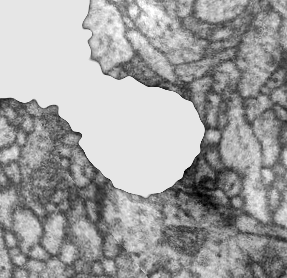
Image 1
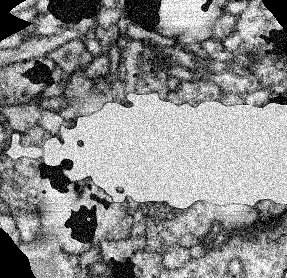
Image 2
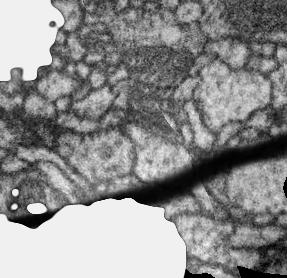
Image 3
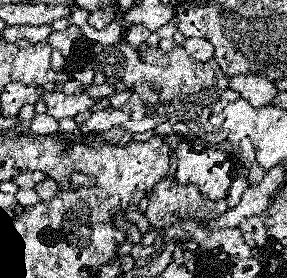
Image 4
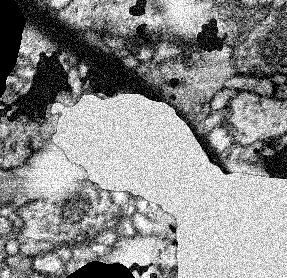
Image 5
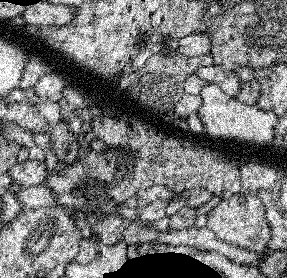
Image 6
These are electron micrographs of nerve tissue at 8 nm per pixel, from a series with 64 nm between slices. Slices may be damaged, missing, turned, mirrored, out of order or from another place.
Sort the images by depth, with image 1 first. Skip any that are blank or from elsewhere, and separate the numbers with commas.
1, 4, 3, 2, 5, 6

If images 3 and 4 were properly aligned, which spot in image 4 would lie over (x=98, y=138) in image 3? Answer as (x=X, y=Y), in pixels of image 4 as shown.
(x=140, y=150)

